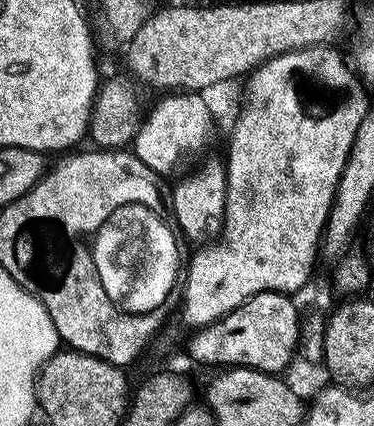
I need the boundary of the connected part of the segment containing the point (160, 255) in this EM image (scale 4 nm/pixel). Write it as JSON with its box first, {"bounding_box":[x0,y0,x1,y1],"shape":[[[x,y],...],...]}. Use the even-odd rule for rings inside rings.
{"bounding_box":[93,205,181,314],"shape":[[[126,205],[109,218],[106,229],[101,230],[99,237],[93,240],[93,262],[97,264],[99,278],[105,287],[106,295],[126,314],[158,313],[171,294],[171,272],[181,266],[181,250],[176,231],[173,228],[172,231],[165,221],[167,220],[162,215],[154,213],[151,209],[140,205]]]}

